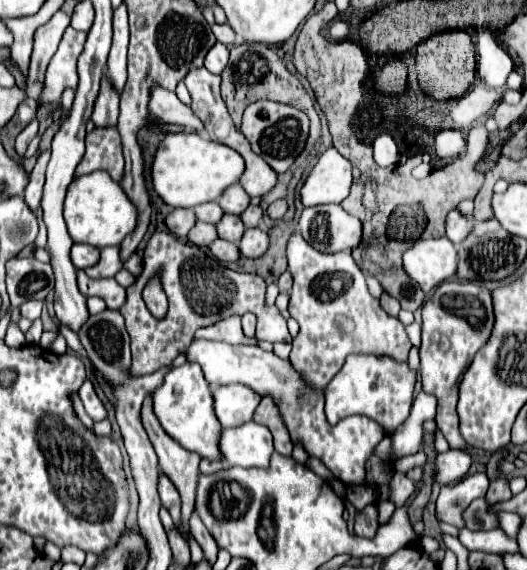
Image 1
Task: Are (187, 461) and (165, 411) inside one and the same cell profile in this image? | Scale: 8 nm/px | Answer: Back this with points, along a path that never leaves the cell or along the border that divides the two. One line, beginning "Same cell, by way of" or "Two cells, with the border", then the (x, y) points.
Two cells, with the border (150, 395), (152, 411), (159, 421), (160, 427), (173, 440), (181, 444), (183, 448), (198, 452), (202, 458)

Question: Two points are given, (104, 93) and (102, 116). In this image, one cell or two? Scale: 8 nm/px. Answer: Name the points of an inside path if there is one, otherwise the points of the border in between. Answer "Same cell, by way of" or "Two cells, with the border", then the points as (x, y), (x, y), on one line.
Same cell, by way of (103, 105)

